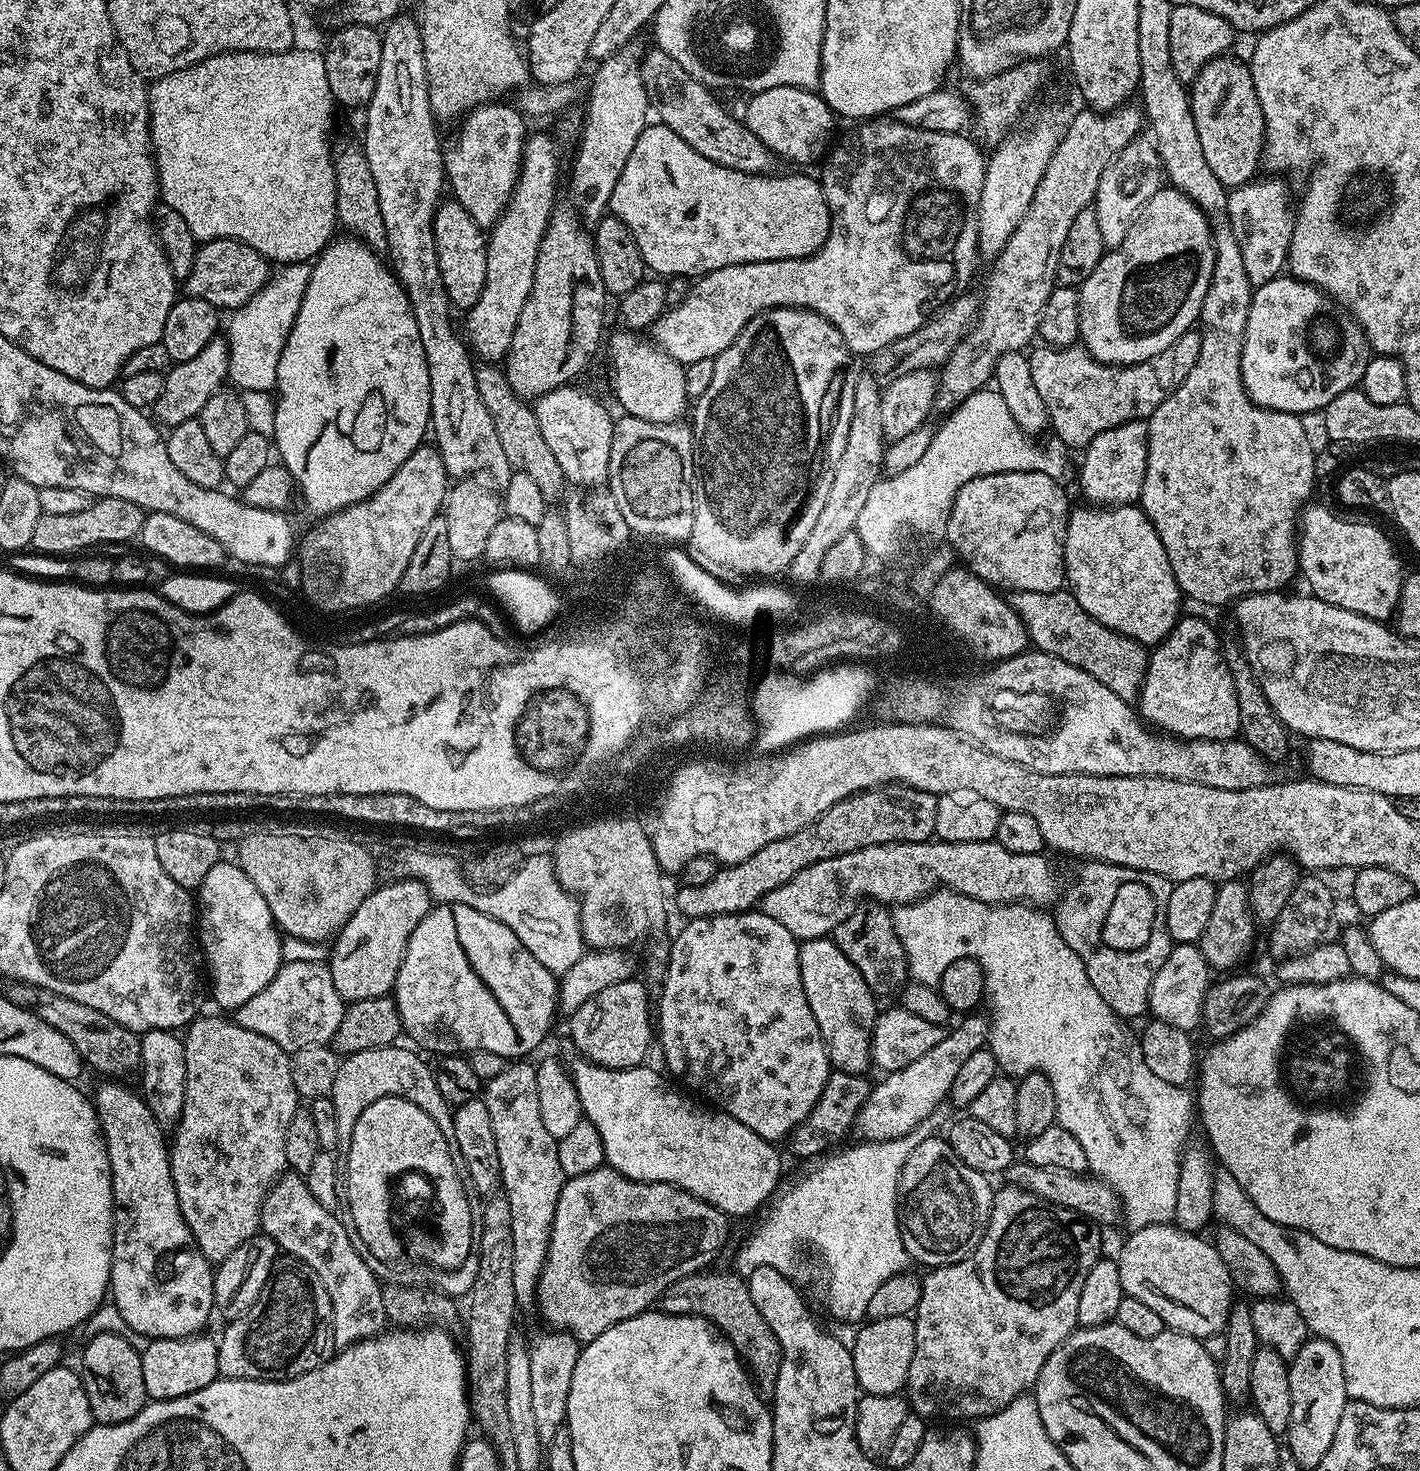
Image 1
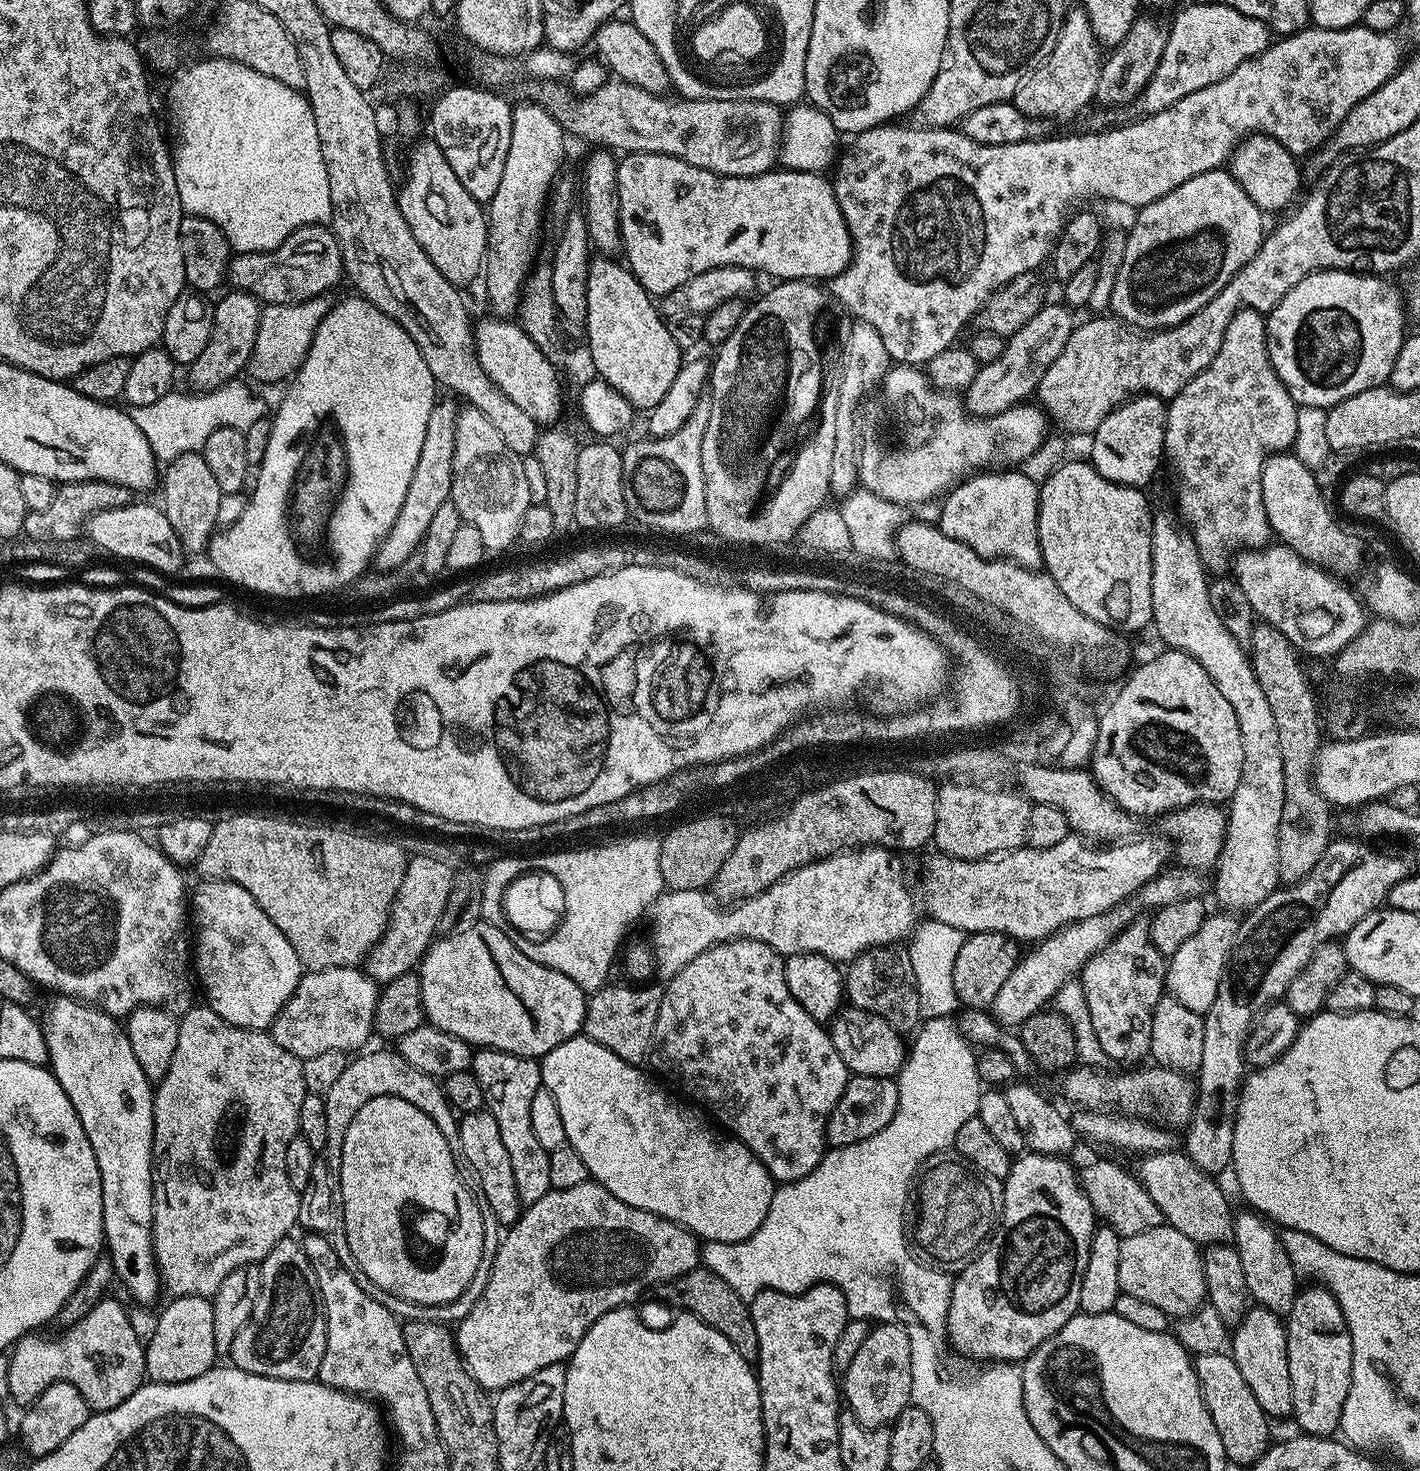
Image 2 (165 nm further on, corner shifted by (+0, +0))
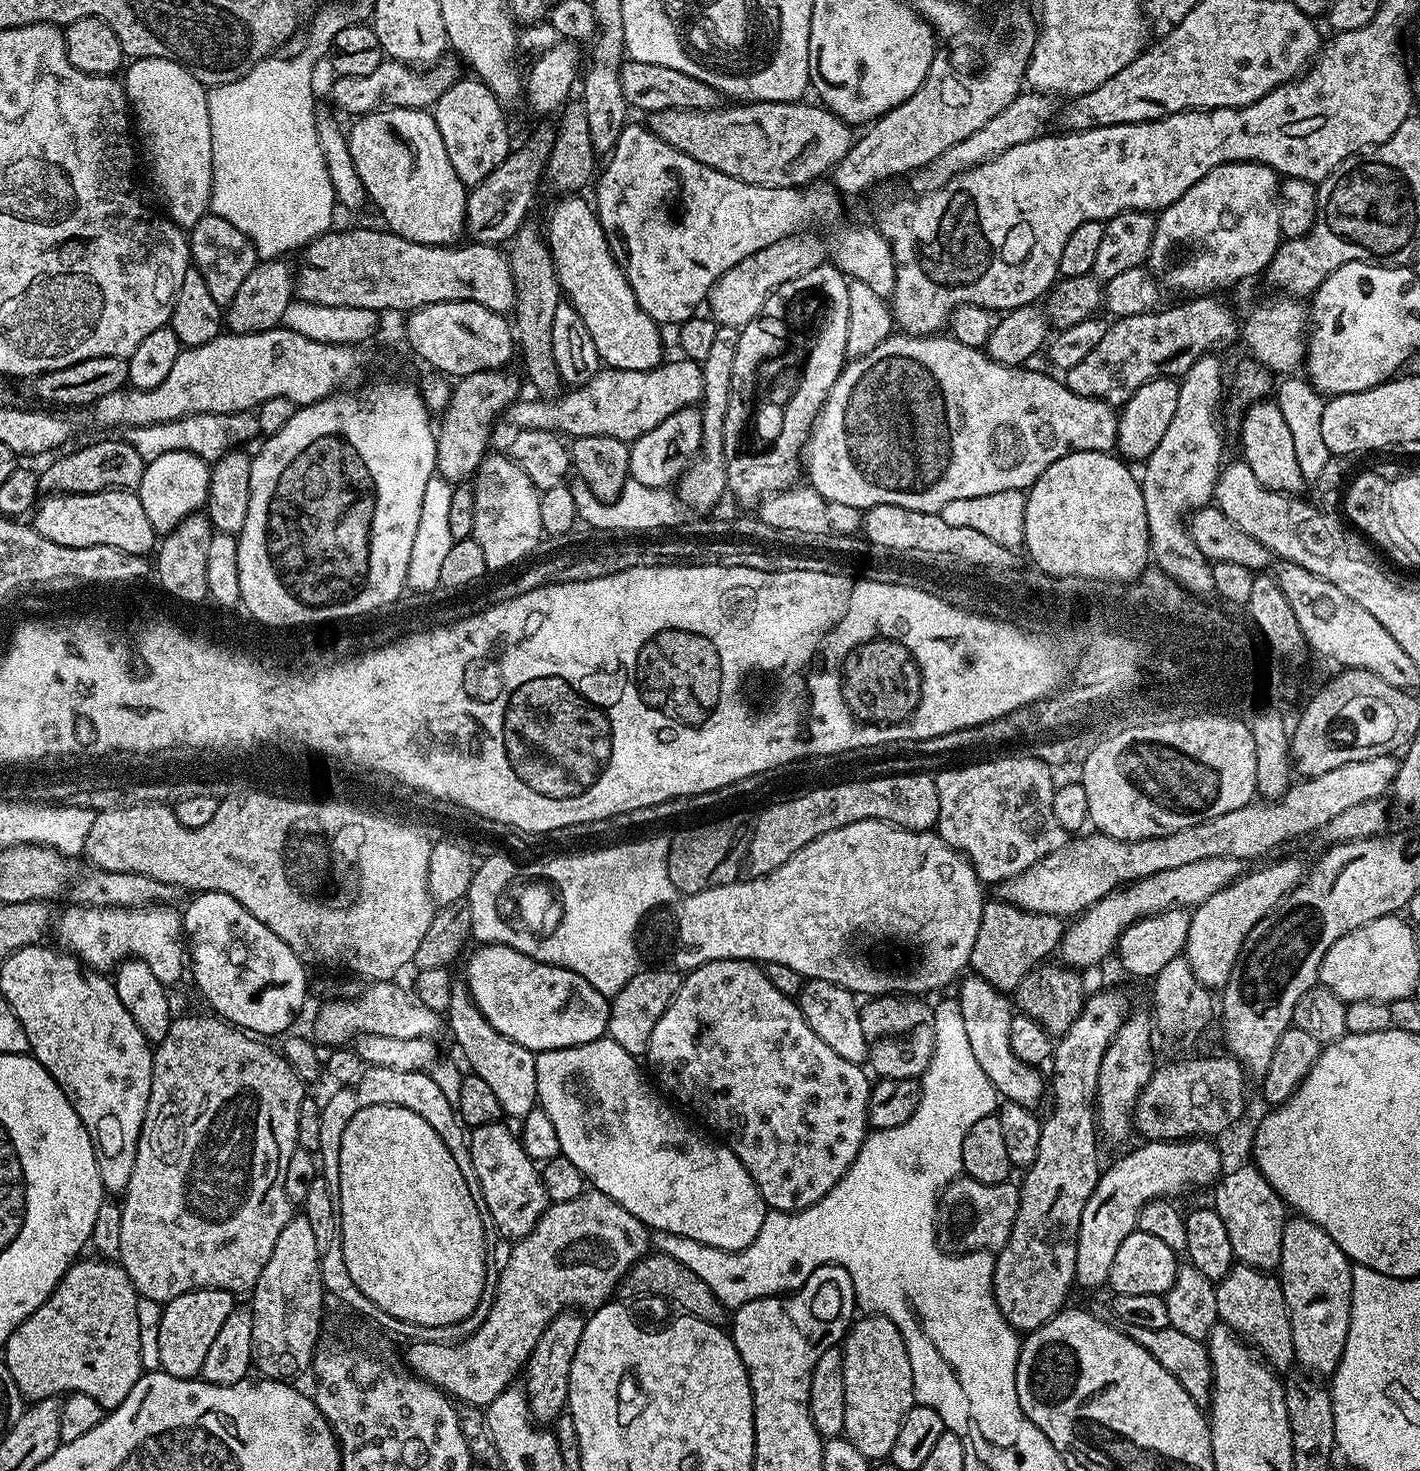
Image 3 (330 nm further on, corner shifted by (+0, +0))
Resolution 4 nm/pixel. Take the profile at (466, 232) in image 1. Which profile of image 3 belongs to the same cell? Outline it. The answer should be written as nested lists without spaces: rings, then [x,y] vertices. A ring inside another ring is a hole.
[[[383,108],[380,112],[372,112],[369,116],[361,116],[355,121],[356,124],[351,129],[347,129],[347,138],[350,156],[357,170],[358,178],[361,179],[362,186],[367,192],[367,199],[380,211],[380,216],[385,220],[387,231],[394,233],[395,236],[406,238],[410,242],[419,244],[439,244],[441,246],[452,246],[465,235],[464,219],[466,218],[466,206],[468,205],[469,189],[460,181],[458,174],[454,174],[454,166],[450,166],[450,154],[446,154],[446,145],[442,143],[442,134],[436,125],[436,117],[431,111],[423,108]]]

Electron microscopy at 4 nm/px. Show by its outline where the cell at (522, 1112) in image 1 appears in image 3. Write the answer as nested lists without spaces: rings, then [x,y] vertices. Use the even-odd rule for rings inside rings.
[[[456,978],[452,981],[450,990],[450,1006],[446,1013],[446,1028],[452,1031],[464,1060],[469,1064],[470,1072],[482,1078],[494,1090],[505,1117],[513,1116],[516,1122],[530,1114],[532,1108],[537,1107],[536,1098],[536,1053],[531,1052],[526,1046],[518,1046],[506,1034],[498,1034],[490,1022],[478,1010],[478,1006],[472,1000],[472,995],[467,983],[463,979]]]

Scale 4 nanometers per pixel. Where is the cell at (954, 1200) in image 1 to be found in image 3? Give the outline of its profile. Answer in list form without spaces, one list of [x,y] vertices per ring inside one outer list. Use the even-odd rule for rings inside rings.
[[[967,1178],[952,1180],[936,1202],[936,1243],[953,1254],[999,1250],[1012,1233],[1019,1205],[1020,1189],[1015,1183],[983,1184]]]

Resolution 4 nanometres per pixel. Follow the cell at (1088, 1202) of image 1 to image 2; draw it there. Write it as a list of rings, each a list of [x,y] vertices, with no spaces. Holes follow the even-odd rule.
[[[1096,1160],[1083,1169],[1079,1169],[1080,1189],[1090,1198],[1090,1206],[1097,1217],[1107,1227],[1113,1228],[1121,1238],[1142,1234],[1146,1230],[1154,1230],[1165,1223],[1162,1210],[1158,1210],[1158,1202],[1150,1198],[1150,1194],[1140,1183],[1139,1175],[1127,1172],[1120,1164],[1112,1160]]]

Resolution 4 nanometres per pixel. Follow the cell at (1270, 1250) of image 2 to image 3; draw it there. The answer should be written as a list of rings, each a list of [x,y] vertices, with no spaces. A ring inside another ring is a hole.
[[[1247,1162],[1233,1172],[1224,1172],[1215,1188],[1214,1207],[1218,1218],[1222,1218],[1222,1223],[1226,1226],[1226,1234],[1230,1234],[1233,1257],[1241,1264],[1257,1268],[1259,1272],[1279,1269],[1282,1258],[1282,1230],[1286,1219],[1284,1199],[1272,1189],[1270,1182],[1266,1182],[1264,1175],[1252,1162]]]

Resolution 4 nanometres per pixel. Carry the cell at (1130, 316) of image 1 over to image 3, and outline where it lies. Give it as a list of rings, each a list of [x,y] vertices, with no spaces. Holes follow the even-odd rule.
[[[1239,160],[1238,162],[1234,162],[1233,164],[1220,164],[1214,170],[1210,170],[1208,173],[1206,173],[1198,182],[1194,182],[1194,186],[1190,186],[1190,190],[1186,190],[1186,194],[1182,194],[1182,198],[1178,198],[1178,202],[1174,202],[1170,205],[1169,208],[1163,209],[1163,211],[1161,211],[1159,215],[1155,217],[1155,221],[1156,229],[1154,230],[1154,238],[1150,242],[1150,250],[1148,251],[1146,267],[1148,271],[1156,277],[1157,281],[1159,281],[1159,283],[1163,285],[1165,289],[1173,288],[1173,290],[1176,292],[1192,292],[1188,294],[1204,294],[1207,293],[1209,290],[1216,290],[1212,288],[1222,287],[1223,284],[1232,284],[1235,282],[1235,280],[1244,280],[1247,278],[1247,276],[1258,275],[1259,272],[1261,275],[1261,273],[1263,273],[1265,269],[1267,269],[1268,263],[1270,263],[1270,261],[1274,258],[1276,249],[1279,248],[1282,243],[1282,233],[1280,230],[1280,205],[1278,203],[1278,174],[1270,166],[1266,166],[1265,164],[1254,164],[1250,160]]]

